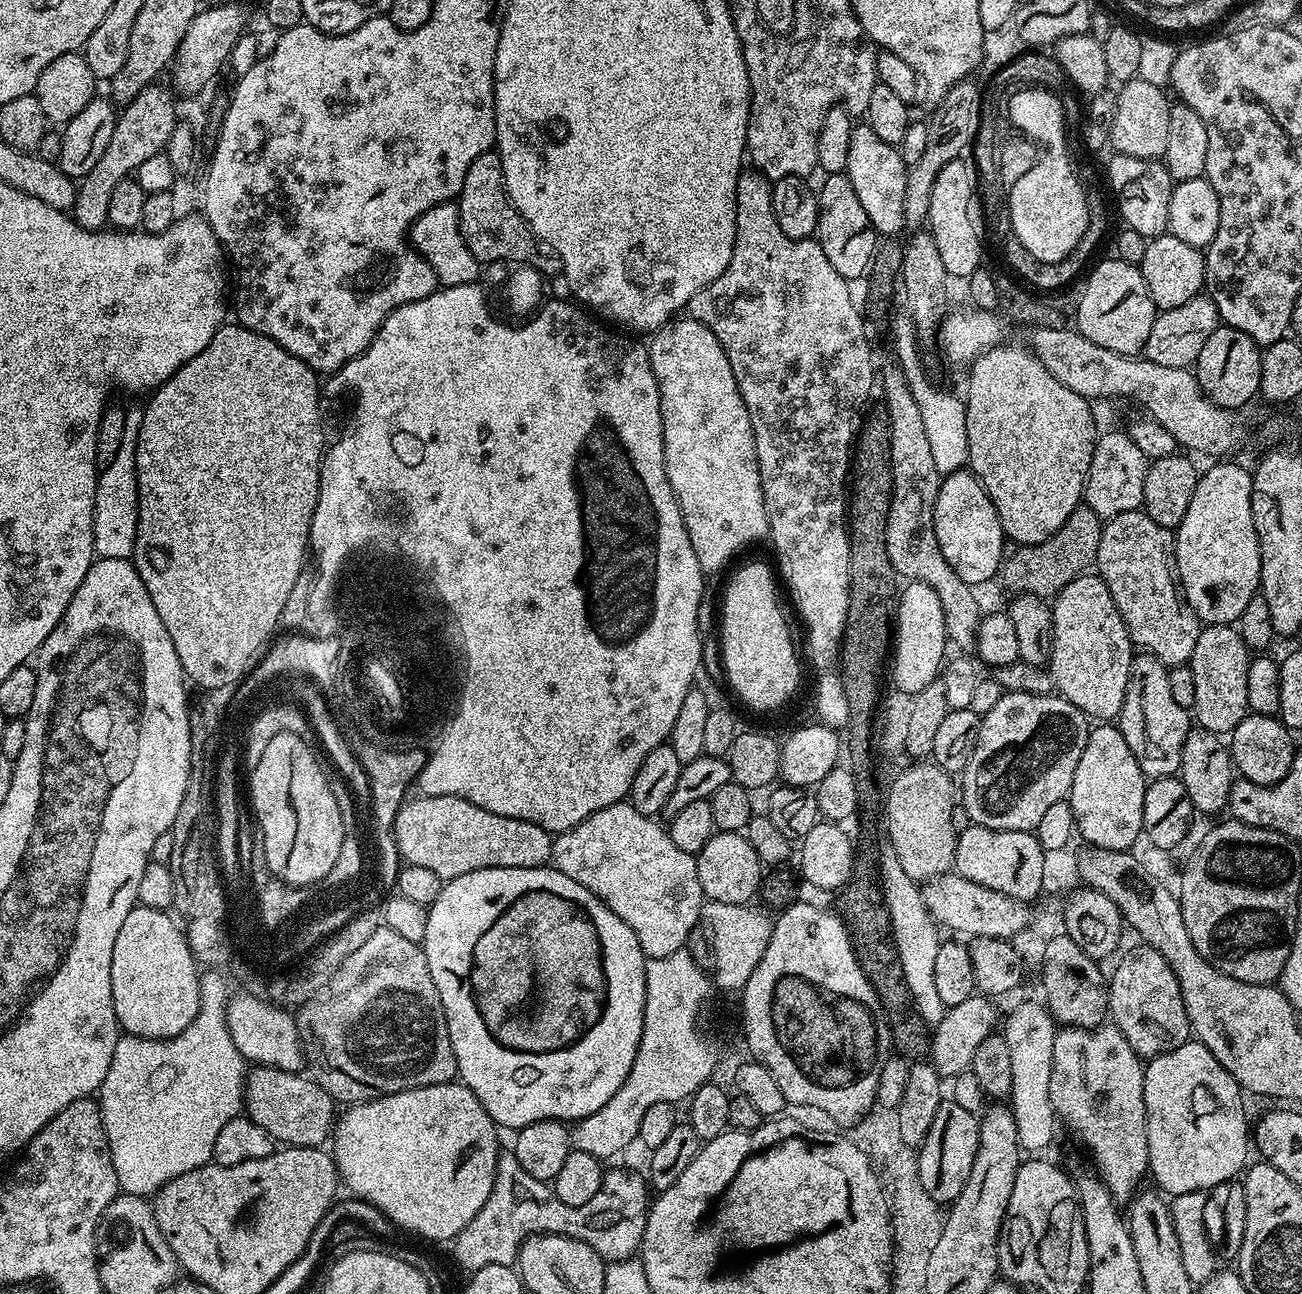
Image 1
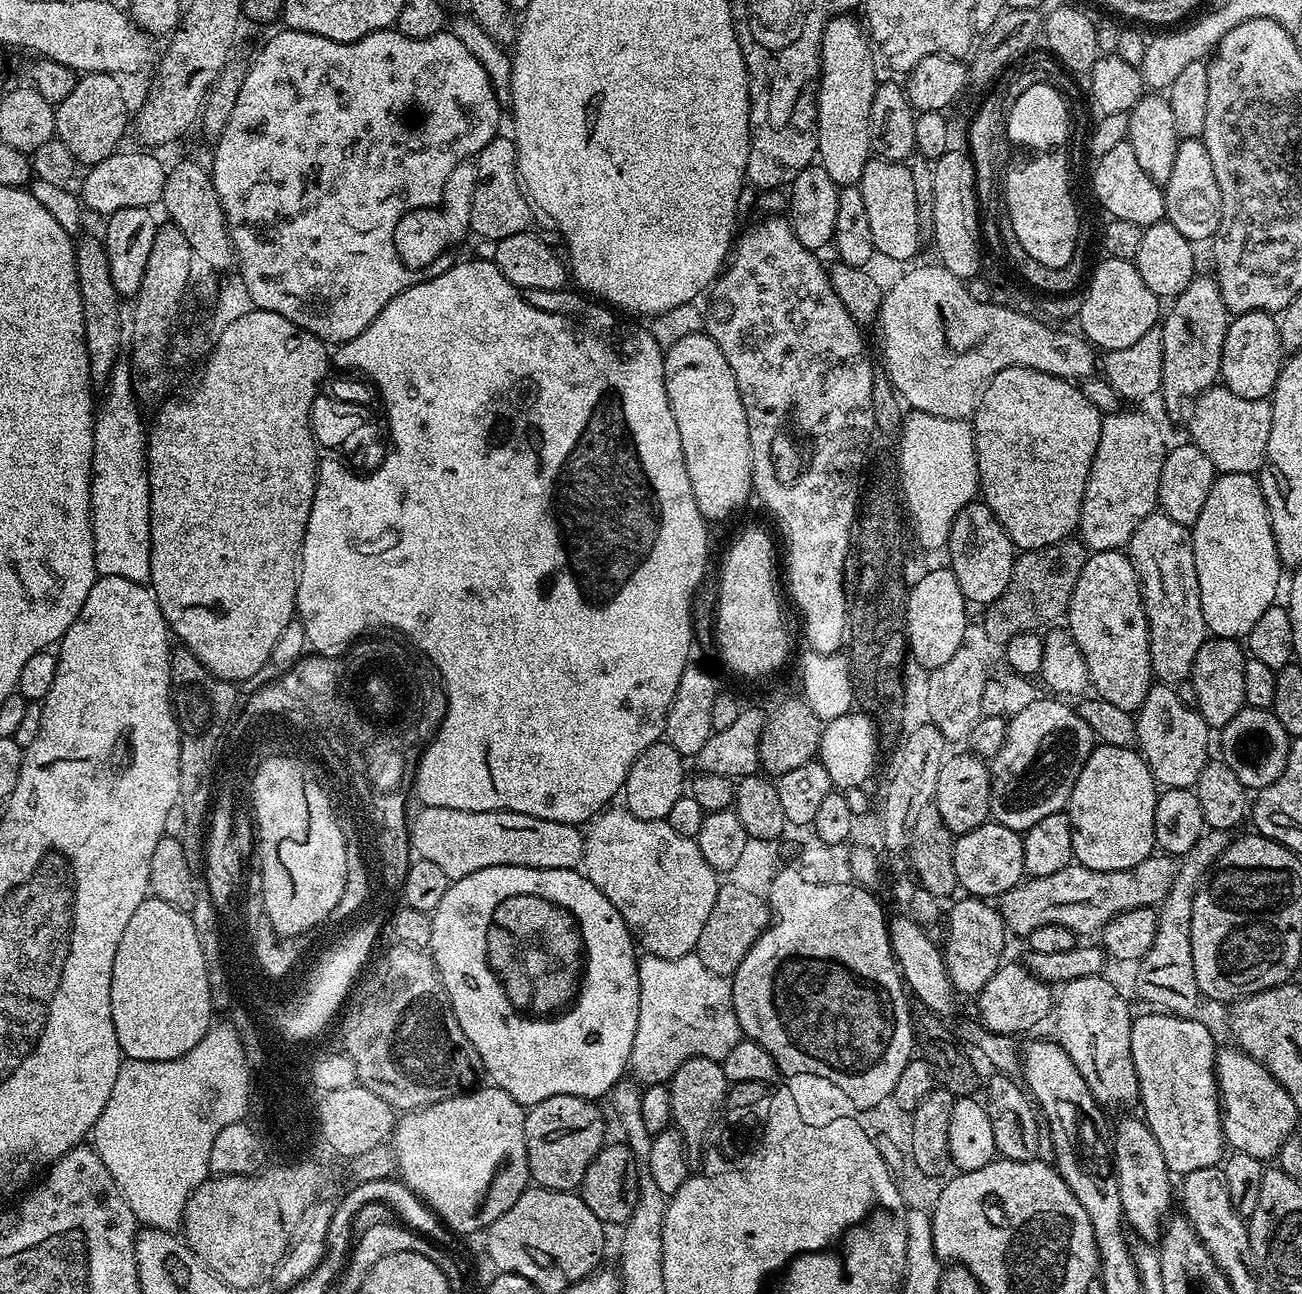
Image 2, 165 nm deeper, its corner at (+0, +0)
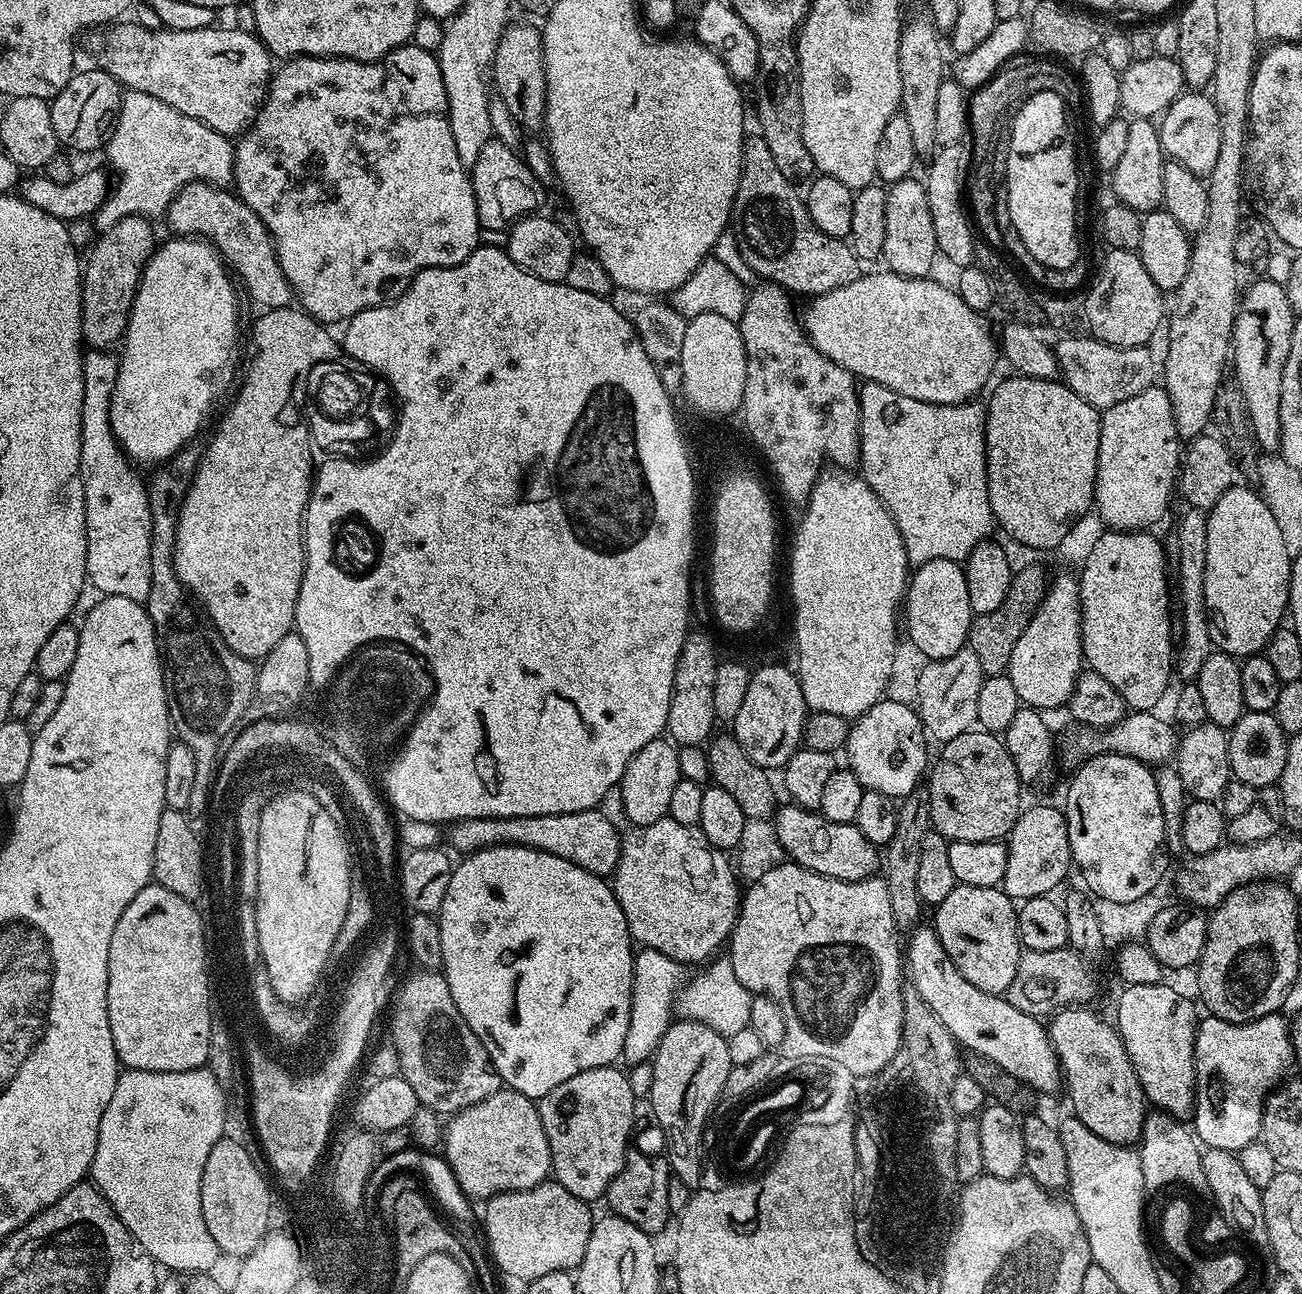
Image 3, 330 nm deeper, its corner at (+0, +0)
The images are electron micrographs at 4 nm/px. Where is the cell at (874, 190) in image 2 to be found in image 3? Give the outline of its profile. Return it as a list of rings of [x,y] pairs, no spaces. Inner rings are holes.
[[[916,178],[900,180],[887,189],[886,198],[886,246],[883,263],[900,276],[927,277],[932,263],[938,260],[934,238],[934,222],[930,218],[930,202],[923,183]]]

